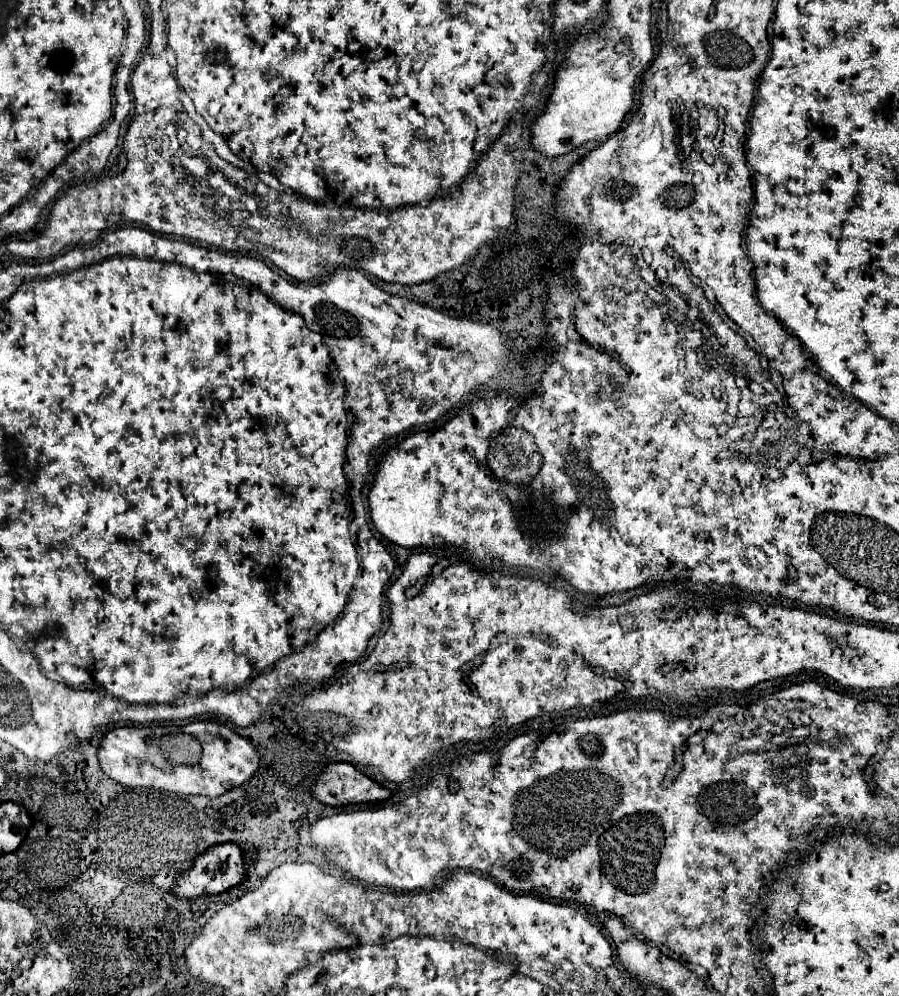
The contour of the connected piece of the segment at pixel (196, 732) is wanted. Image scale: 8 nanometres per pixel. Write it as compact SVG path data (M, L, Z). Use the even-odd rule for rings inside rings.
M191 722L183 726L123 726L103 736L99 762L109 778L129 788L155 788L175 794L217 798L251 780L259 768L259 752L247 738L217 722ZM187 736L199 742L201 754L189 754Z

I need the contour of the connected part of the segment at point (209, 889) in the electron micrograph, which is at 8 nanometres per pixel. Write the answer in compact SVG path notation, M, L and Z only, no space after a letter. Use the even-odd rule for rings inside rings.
M217 844L213 848L209 848L209 852L201 854L199 860L195 860L193 868L187 870L177 882L173 892L181 898L195 898L201 894L221 894L237 884L241 884L247 876L247 868L245 868L245 858L243 858L243 846L239 844Z

